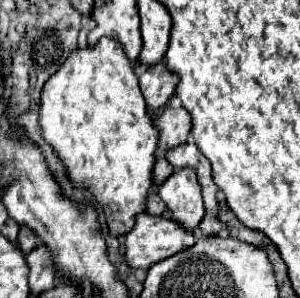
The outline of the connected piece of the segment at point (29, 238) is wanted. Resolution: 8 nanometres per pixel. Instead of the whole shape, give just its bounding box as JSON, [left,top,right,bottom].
[17,226,39,254]

